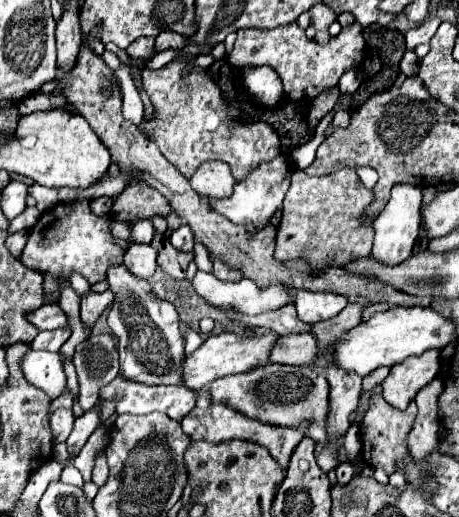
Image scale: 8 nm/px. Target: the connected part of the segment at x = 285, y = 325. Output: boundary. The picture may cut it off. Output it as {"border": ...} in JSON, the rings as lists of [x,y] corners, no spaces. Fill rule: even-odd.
{"border":[[[288,304],[276,312],[266,312],[266,314],[260,314],[260,316],[244,316],[244,314],[238,314],[238,312],[226,312],[230,318],[234,320],[240,320],[242,324],[246,326],[258,326],[258,328],[268,328],[268,330],[274,330],[276,334],[284,336],[284,334],[292,334],[292,332],[310,332],[312,326],[298,320],[296,316],[296,310],[294,310],[294,304]]]}

